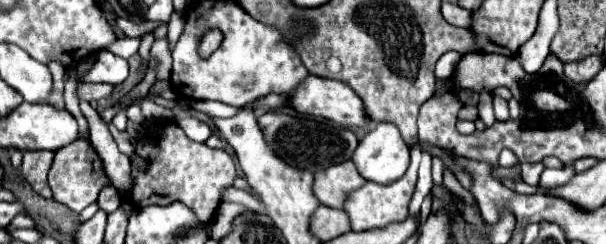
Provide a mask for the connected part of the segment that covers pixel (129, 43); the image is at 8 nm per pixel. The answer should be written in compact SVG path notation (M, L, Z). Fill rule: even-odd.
M120 37L120 39L116 39L112 45L108 45L108 47L104 47L104 49L108 49L110 53L116 53L116 55L128 59L128 57L132 57L132 55L138 51L138 45L140 45L140 37L138 37L138 39Z

